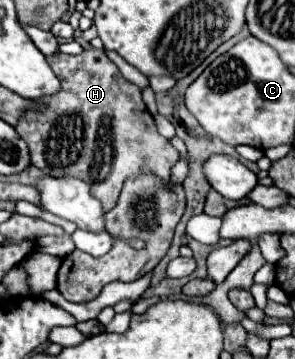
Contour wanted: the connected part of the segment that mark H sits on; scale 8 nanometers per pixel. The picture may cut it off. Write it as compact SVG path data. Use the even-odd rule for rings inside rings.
M85 50L79 56L59 52L49 56L47 62L61 80L61 90L41 98L41 108L27 112L17 124L19 136L29 144L33 166L47 176L77 176L85 180L105 212L117 204L123 180L145 168L145 158L151 160L151 172L169 180L171 166L179 160L179 152L157 132L141 100L139 86L125 80L119 68L101 50ZM99 126L101 158L95 158Z

